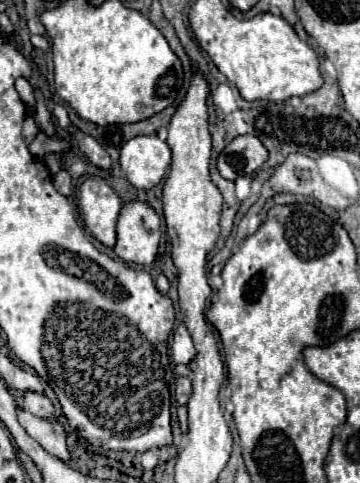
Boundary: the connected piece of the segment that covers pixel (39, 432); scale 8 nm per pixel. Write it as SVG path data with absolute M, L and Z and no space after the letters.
M18 409L18 421L30 437L34 437L50 455L70 461L70 451L66 445L66 431L58 421L48 421L30 415L24 409Z

